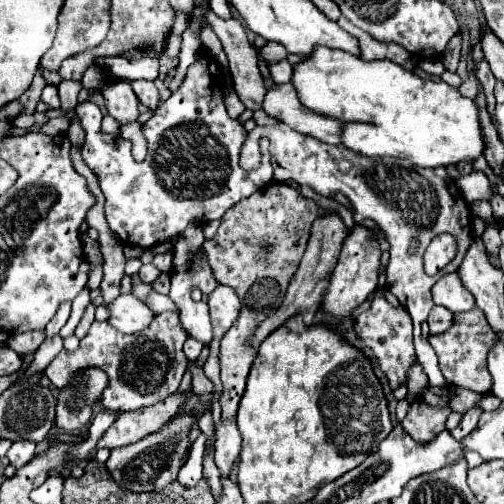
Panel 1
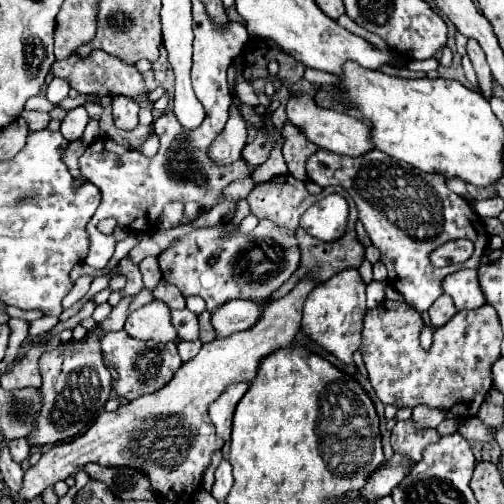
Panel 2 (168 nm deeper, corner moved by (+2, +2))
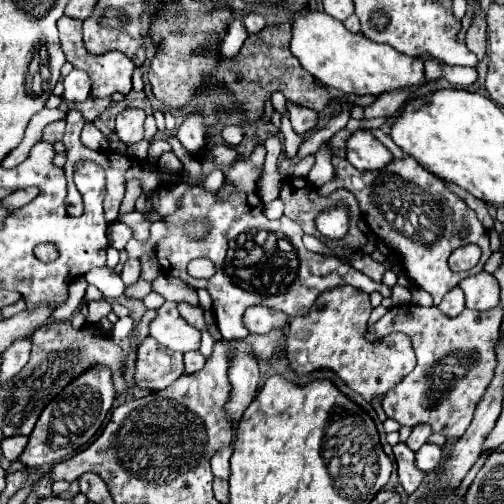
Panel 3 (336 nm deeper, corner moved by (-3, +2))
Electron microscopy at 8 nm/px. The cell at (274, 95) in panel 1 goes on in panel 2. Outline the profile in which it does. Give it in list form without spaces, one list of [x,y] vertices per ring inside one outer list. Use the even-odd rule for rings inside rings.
[[[307,96],[291,98],[289,104],[287,104],[287,116],[289,116],[289,122],[293,126],[297,126],[305,134],[307,140],[311,140],[313,144],[317,144],[323,150],[343,154],[343,156],[363,156],[363,152],[375,150],[375,146],[371,144],[371,128],[369,128],[369,124],[365,124],[365,122],[353,118],[353,116],[335,112],[335,110],[319,108]]]

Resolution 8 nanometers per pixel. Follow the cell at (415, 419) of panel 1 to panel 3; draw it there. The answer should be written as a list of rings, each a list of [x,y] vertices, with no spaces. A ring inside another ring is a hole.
[[[398,442],[394,446],[394,456],[396,456],[396,462],[398,462],[400,484],[406,490],[406,494],[412,494],[422,484],[426,472],[422,472],[416,466],[416,452],[410,450],[404,442]]]

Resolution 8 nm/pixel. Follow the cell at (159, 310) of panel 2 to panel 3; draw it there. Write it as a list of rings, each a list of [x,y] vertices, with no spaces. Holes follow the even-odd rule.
[[[164,302],[156,310],[156,318],[150,322],[150,336],[168,350],[188,352],[198,350],[200,330],[190,326],[176,308],[176,302]]]

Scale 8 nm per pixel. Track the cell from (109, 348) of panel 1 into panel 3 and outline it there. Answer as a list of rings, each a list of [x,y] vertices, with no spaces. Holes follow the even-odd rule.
[[[150,336],[142,340],[136,356],[134,382],[142,390],[158,392],[170,386],[178,376],[184,374],[182,354],[174,354],[168,348],[156,344]]]

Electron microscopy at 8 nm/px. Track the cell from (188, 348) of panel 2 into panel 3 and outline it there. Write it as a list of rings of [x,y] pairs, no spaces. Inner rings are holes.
[[[198,350],[184,354],[184,364],[186,364],[186,372],[188,372],[188,374],[190,374],[190,372],[198,372],[198,370],[204,366],[204,362],[206,362],[206,358],[204,358]]]

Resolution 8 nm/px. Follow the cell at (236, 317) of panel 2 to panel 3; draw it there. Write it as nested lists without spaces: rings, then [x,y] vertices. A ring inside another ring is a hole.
[[[250,306],[244,312],[244,326],[250,334],[264,334],[272,328],[284,328],[288,322],[288,316],[284,316],[278,310],[264,308],[264,306]]]

